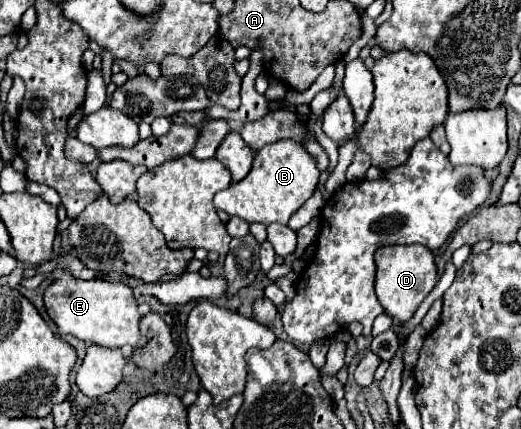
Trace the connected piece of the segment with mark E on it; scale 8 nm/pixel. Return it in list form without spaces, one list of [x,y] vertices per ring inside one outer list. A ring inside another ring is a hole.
[[[65,272],[45,290],[45,308],[61,334],[71,334],[87,344],[101,344],[105,348],[123,348],[125,344],[133,348],[141,346],[141,316],[137,312],[133,290],[127,284],[115,284],[107,280],[79,280]]]

